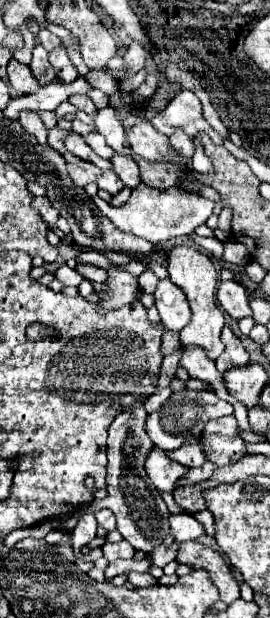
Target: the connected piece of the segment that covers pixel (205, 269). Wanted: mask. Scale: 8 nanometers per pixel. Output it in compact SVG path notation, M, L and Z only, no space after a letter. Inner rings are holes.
M180 245L168 253L168 273L170 273L170 281L176 283L186 293L190 309L192 309L192 321L180 331L180 343L204 347L208 357L216 359L224 351L224 343L220 341L220 331L224 327L224 315L220 307L216 305L218 275L216 275L212 259L198 249Z

